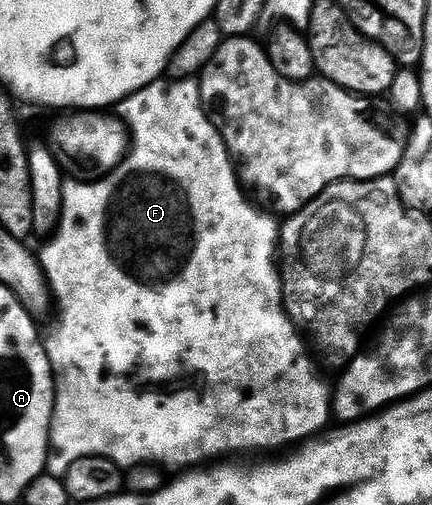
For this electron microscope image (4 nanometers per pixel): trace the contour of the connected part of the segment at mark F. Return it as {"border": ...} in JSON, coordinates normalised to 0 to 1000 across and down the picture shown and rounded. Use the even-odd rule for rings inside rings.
{"border":[[[370,156],[350,168],[338,168],[326,180],[317,180],[308,190],[292,192],[278,200],[271,210],[271,224],[289,242],[299,271],[308,285],[289,311],[289,329],[294,327],[294,366],[174,366],[153,376],[146,386],[146,428],[139,436],[134,453],[127,455],[118,477],[95,501],[95,523],[100,539],[113,558],[113,570],[132,598],[132,620],[137,612],[137,646],[118,659],[118,669],[106,669],[109,709],[127,741],[127,804],[118,824],[118,889],[137,895],[153,909],[178,905],[241,905],[252,909],[278,925],[380,925],[389,921],[405,933],[424,933],[435,925],[461,925],[472,919],[477,905],[498,905],[488,909],[516,909],[523,897],[563,897],[569,889],[646,889],[653,881],[681,883],[685,877],[699,877],[731,861],[745,859],[759,848],[759,834],[771,822],[771,778],[734,741],[720,739],[711,723],[683,723],[692,715],[692,705],[701,699],[701,675],[690,667],[685,646],[664,616],[655,608],[655,566],[650,562],[648,535],[637,535],[637,483],[646,477],[646,446],[634,438],[639,432],[625,420],[597,422],[586,408],[572,400],[574,388],[567,384],[549,329],[525,299],[525,285],[516,281],[516,271],[505,255],[491,244],[486,232],[470,216],[470,200],[461,192],[461,162],[451,156],[428,160]]]}

